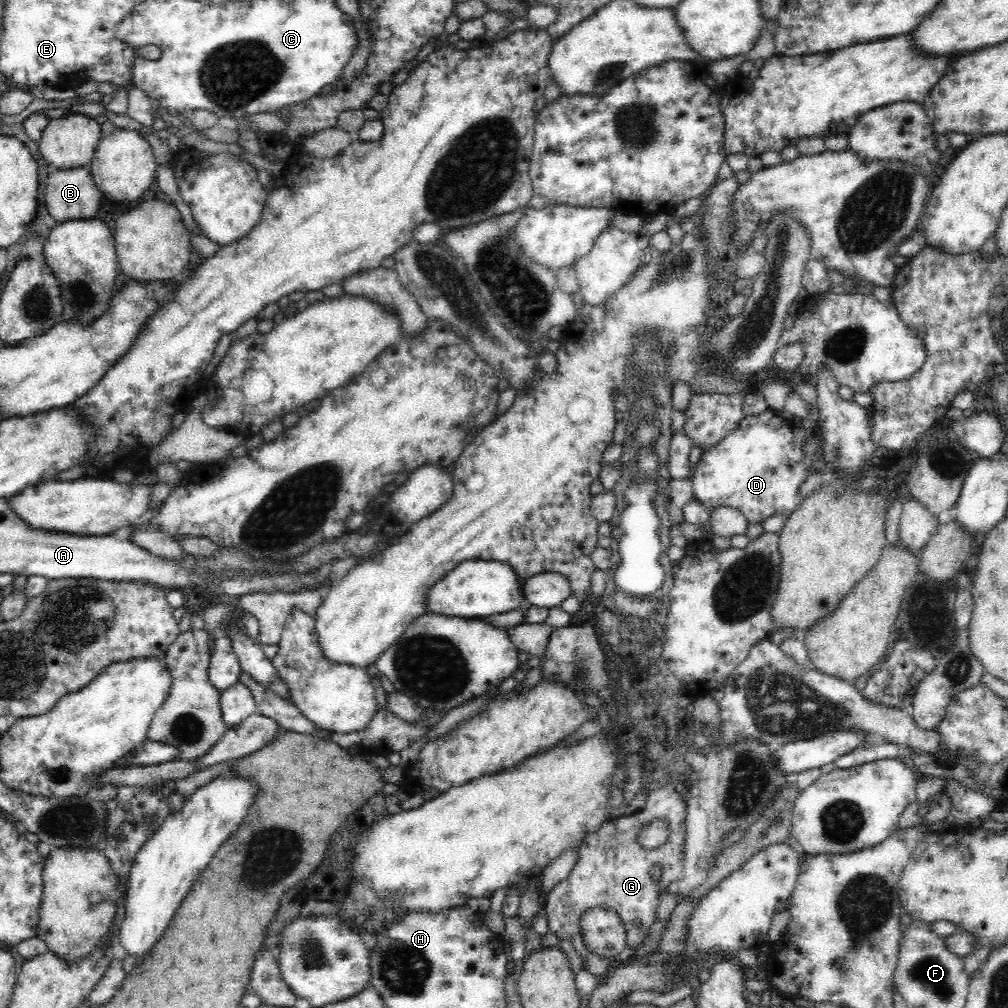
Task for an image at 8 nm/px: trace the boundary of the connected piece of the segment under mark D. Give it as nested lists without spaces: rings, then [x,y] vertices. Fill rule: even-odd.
[[[770,408],[760,414],[747,416],[716,446],[701,454],[692,477],[694,498],[708,509],[716,509],[716,506],[735,508],[748,522],[761,523],[776,514],[789,516],[803,500],[800,486],[810,476],[812,467],[816,465],[816,457],[802,450],[810,436],[809,431],[803,426],[800,417],[772,411]]]

